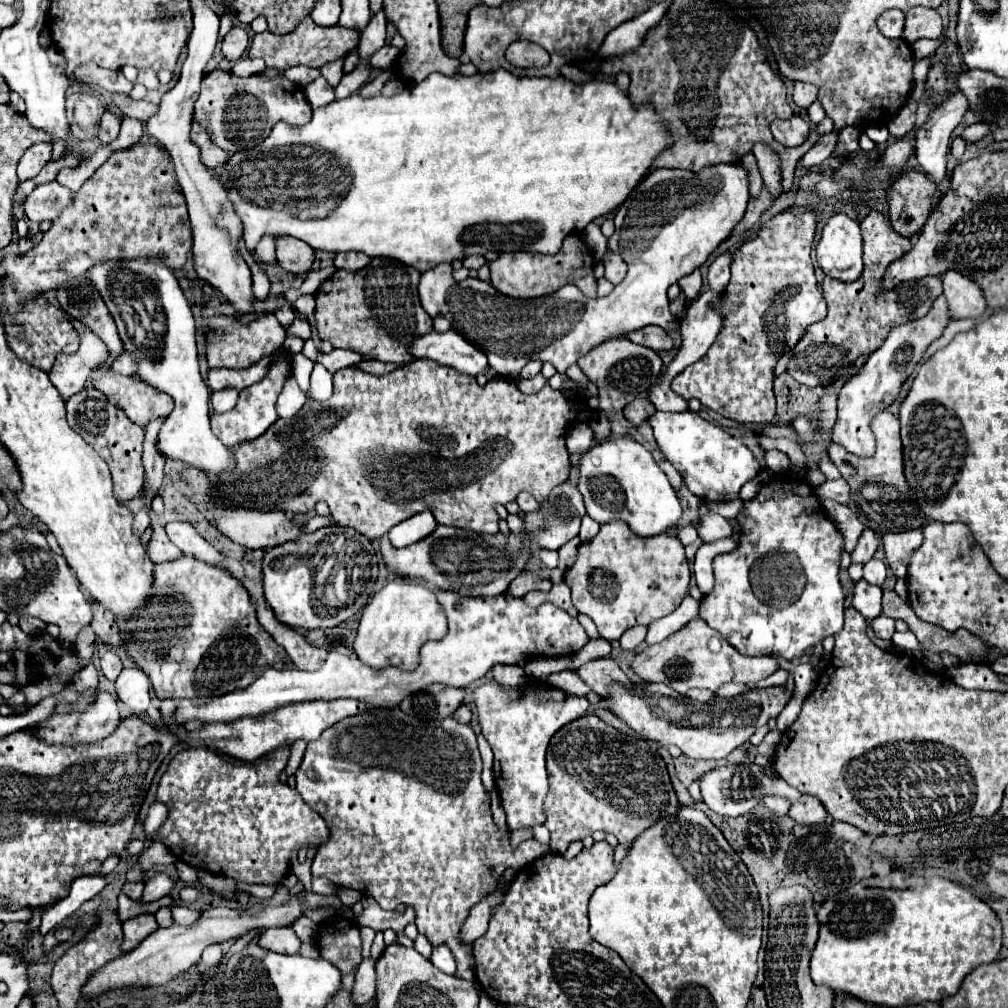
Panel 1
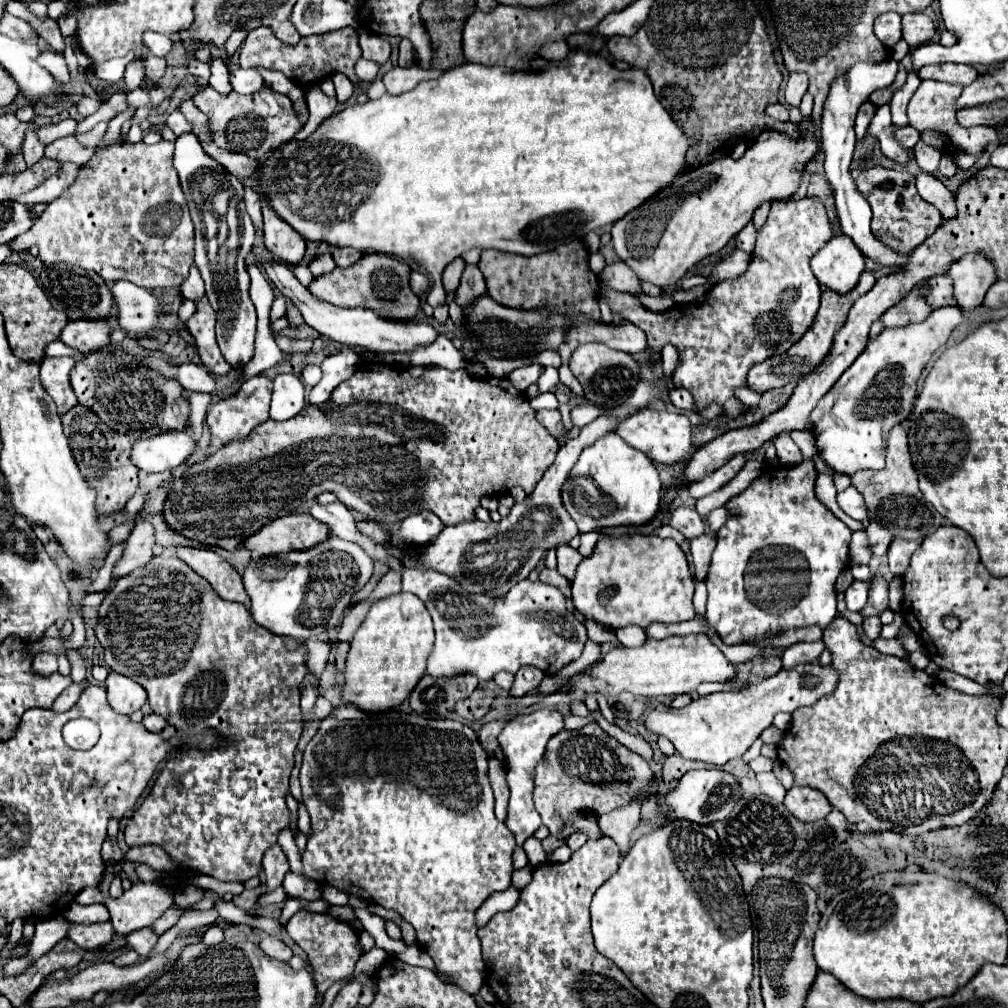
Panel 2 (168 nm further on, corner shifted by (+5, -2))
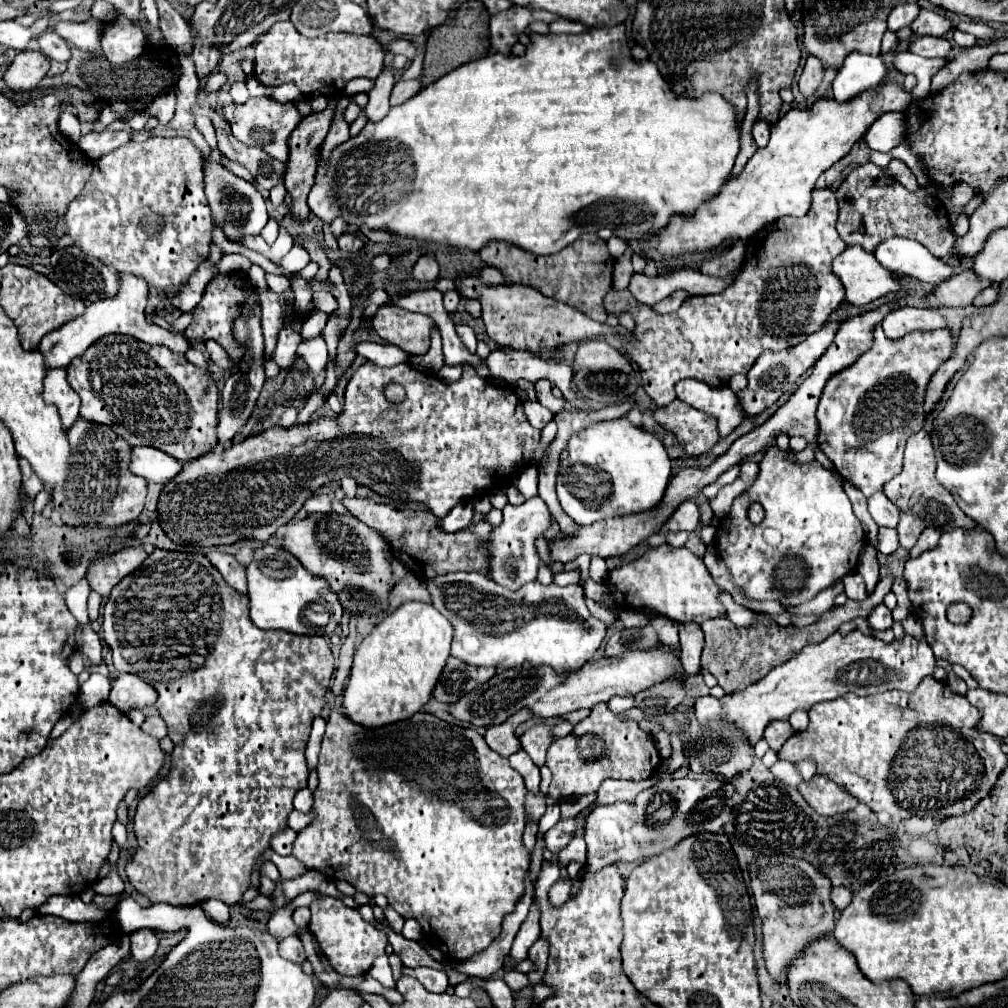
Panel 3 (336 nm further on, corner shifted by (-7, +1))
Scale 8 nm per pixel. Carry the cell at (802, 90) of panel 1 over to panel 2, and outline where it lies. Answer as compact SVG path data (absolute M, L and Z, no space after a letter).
M790 73L786 85L786 101L790 107L800 107L802 95L808 91L808 77L806 73Z

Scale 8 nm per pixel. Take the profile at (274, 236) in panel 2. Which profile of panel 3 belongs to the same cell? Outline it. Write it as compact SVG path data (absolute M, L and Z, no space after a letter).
M330 98L328 102L328 108L324 112L314 112L306 118L302 118L302 122L296 126L296 132L292 132L292 138L290 138L290 156L288 156L288 162L286 162L286 192L292 194L294 198L294 204L292 204L292 212L296 218L300 220L306 220L310 210L306 206L306 196L314 184L314 174L316 174L316 168L318 168L318 150L328 134L328 126L332 122L332 116L334 116L334 106L336 106L338 98Z

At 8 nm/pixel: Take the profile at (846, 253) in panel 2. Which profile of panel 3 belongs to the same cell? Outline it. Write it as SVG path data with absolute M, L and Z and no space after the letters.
M848 246L834 260L832 270L842 280L846 288L846 300L852 306L864 306L882 296L904 290L900 280L894 278L894 272L884 268L874 254L868 254L862 248Z

